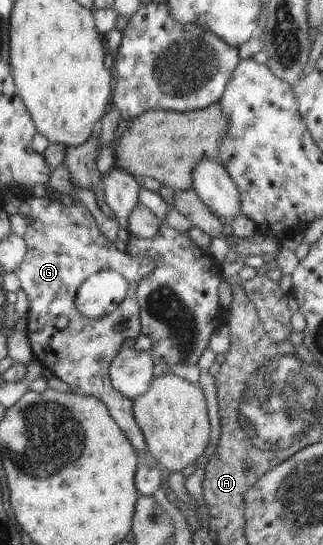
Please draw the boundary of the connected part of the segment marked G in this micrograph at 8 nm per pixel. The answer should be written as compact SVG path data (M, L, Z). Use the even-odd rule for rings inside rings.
M51 193L43 197L36 197L34 195L24 196L24 202L19 209L19 214L22 217L31 217L31 225L27 227L27 232L22 237L26 244L26 255L16 270L17 277L21 282L21 289L25 292L30 302L30 309L25 316L27 318L26 336L36 360L43 368L51 370L61 381L65 381L73 393L90 395L103 401L107 406L107 410L109 410L109 415L123 430L123 433L125 433L136 451L145 451L147 449L145 436L137 425L135 416L133 416L132 399L125 397L125 395L119 393L111 385L109 368L111 362L119 354L119 351L126 344L134 342L141 335L140 307L137 303L137 291L140 282L146 276L155 272L155 269L158 267L157 260L145 256L133 257L133 255L129 255L126 252L118 251L114 243L107 240L99 232L94 218L89 214L83 203L81 203L80 197L75 201L76 205L63 205L59 200L58 195ZM100 270L110 270L119 273L127 281L129 290L124 301L121 303L120 309L111 313L106 319L93 319L81 314L77 310L75 299L78 288L85 282L85 279L88 279L89 275ZM60 315L69 318L68 326L65 329L59 329L56 326Z

